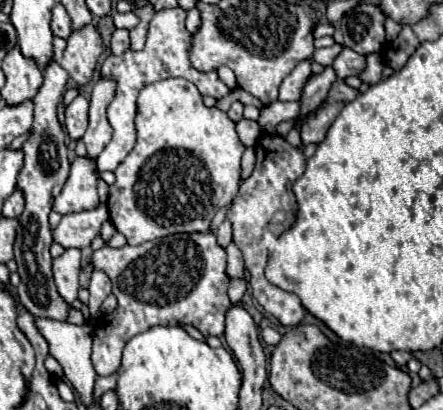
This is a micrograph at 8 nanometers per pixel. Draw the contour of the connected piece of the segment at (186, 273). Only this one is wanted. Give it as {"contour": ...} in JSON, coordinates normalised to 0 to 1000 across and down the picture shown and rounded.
{"contour":[[[472,561],[472,566],[440,566],[440,571],[386,571],[377,580],[359,580],[359,585],[345,585],[345,590],[327,590],[327,595],[314,595],[314,600],[296,600],[296,595],[282,595],[278,605],[246,605],[246,600],[233,600],[228,610],[214,610],[210,615],[210,649],[214,659],[233,659],[251,688],[255,688],[255,717],[264,722],[264,756],[255,756],[251,776],[223,776],[219,795],[214,795],[214,815],[210,815],[210,863],[205,863],[205,883],[210,883],[210,898],[223,917],[246,917],[255,907],[269,902],[273,893],[273,859],[278,859],[278,844],[314,810],[341,800],[345,790],[400,790],[400,785],[418,785],[418,790],[431,790],[440,795],[458,820],[499,820],[503,805],[508,805],[508,766],[512,756],[521,751],[521,737],[517,737],[517,722],[512,722],[512,693],[517,693],[517,673],[508,663],[512,654],[512,620],[508,610],[490,595],[490,580],[485,571]]]}

